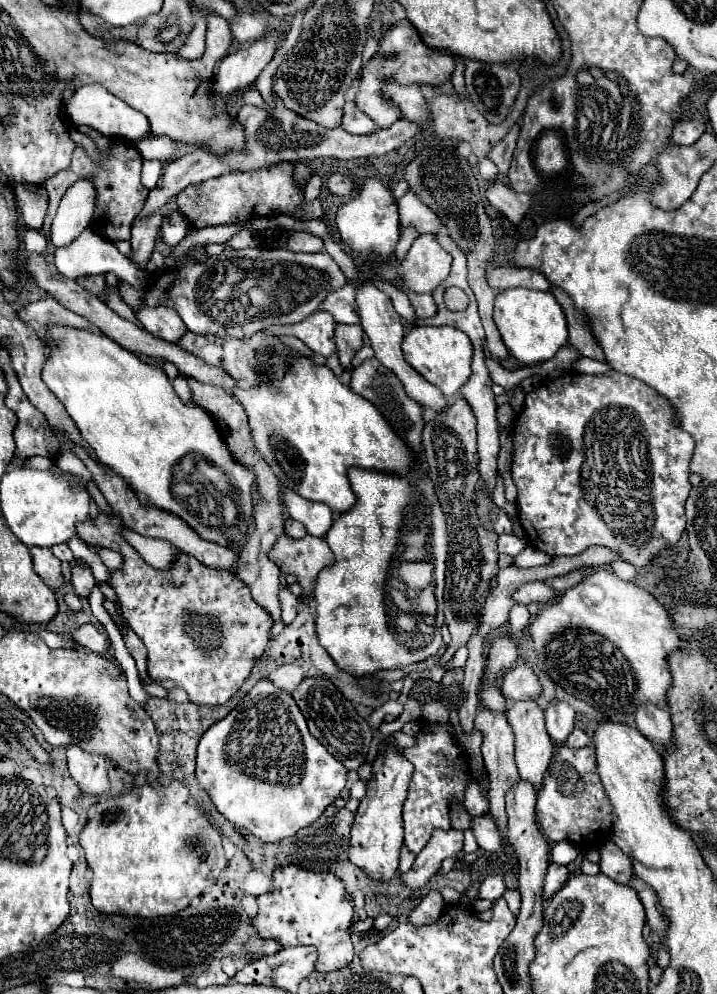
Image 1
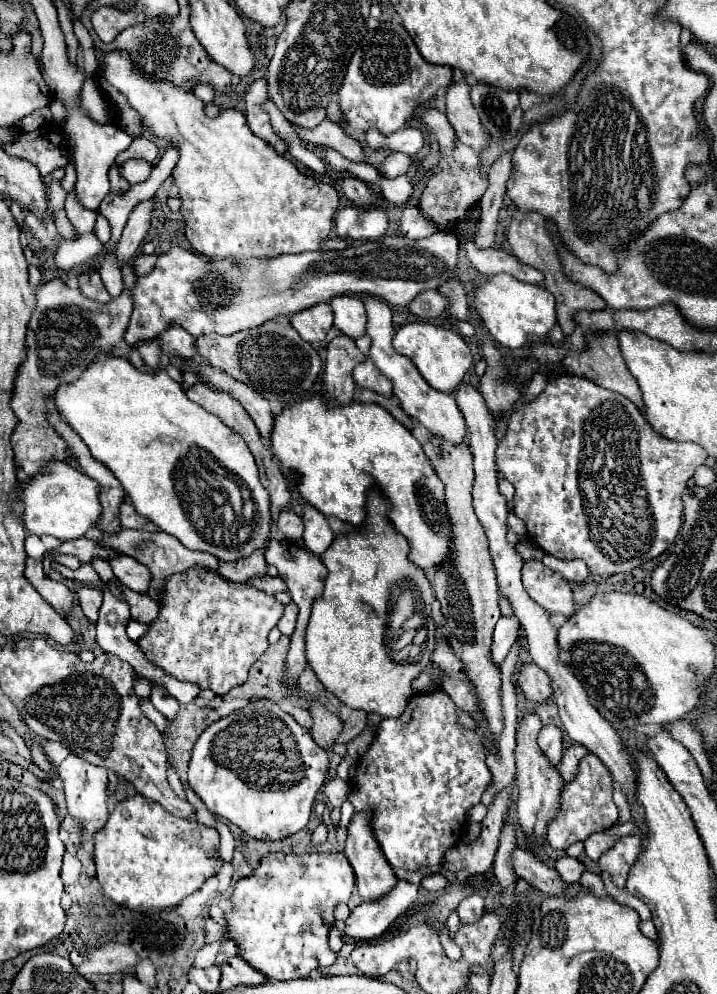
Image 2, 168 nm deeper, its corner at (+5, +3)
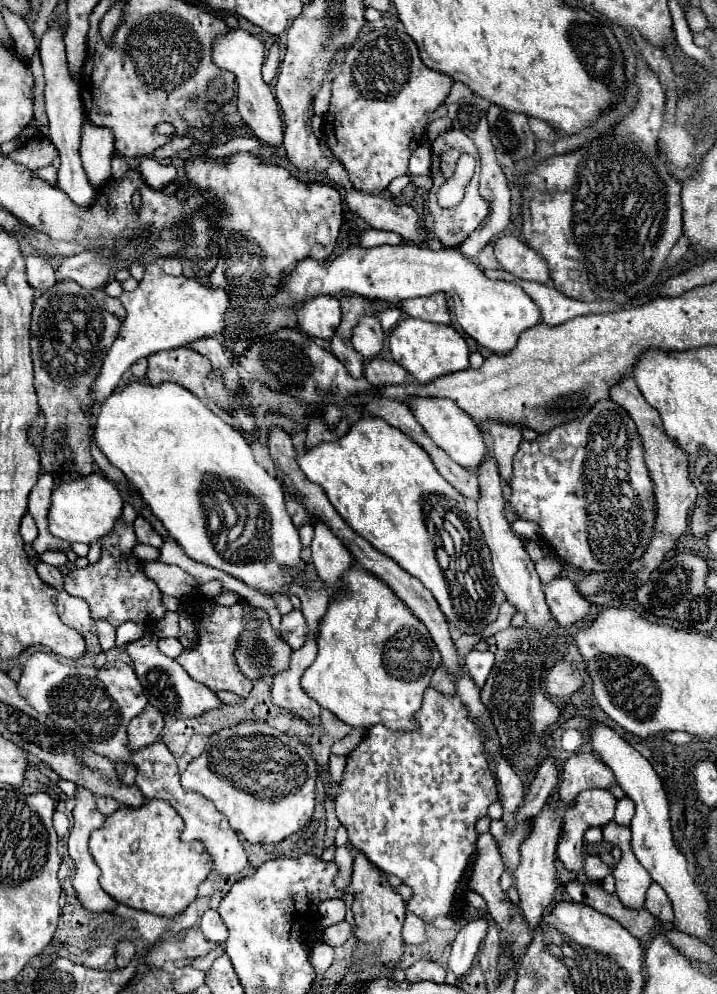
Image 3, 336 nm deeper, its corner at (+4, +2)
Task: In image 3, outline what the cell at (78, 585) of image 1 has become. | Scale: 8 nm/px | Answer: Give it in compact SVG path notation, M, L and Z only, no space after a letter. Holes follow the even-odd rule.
M95 620L95 634L103 650L109 650L115 646L115 628L111 628L107 620Z

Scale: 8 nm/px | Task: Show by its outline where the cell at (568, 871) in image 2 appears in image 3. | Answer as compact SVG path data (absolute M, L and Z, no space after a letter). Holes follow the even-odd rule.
M585 856L585 864L583 864L583 874L587 878L591 878L593 882L603 880L607 874L611 874L611 868L599 858L599 856Z

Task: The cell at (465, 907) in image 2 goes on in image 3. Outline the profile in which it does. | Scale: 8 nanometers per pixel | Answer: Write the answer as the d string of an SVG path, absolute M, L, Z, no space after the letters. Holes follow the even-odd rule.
M477 914L473 918L467 920L467 924L463 924L463 928L459 930L455 942L453 942L453 950L449 956L449 968L455 972L457 978L465 976L467 970L473 964L473 958L479 950L479 944L483 942L485 934L487 934L487 916L485 914Z

